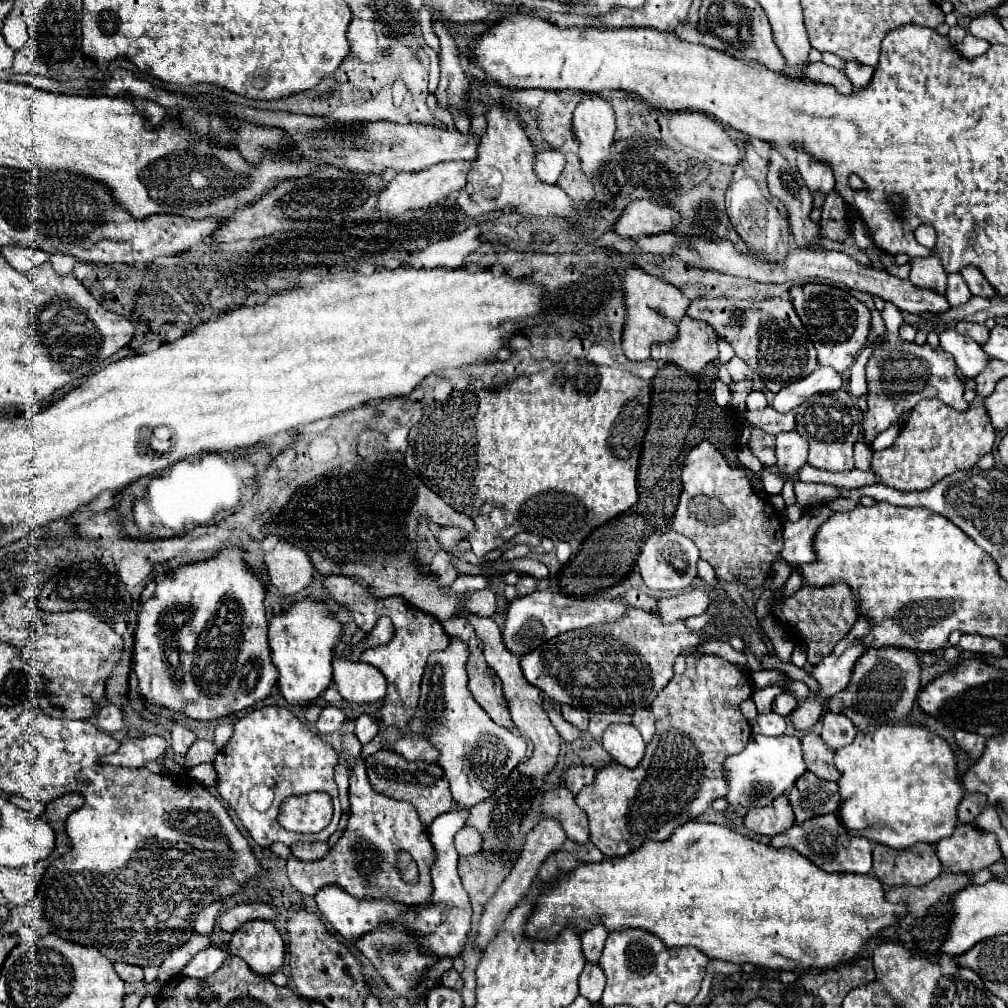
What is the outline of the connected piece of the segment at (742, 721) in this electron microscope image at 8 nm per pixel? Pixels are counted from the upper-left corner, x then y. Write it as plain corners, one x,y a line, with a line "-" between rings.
714,655
700,659
686,659
686,671
674,677
650,705
656,715
656,735
646,747
644,761
636,769
626,769
618,763
596,773
594,783
584,787
576,795
576,805
586,813
590,825
590,841
610,857
624,857
638,849
644,841
664,841
672,835
678,825
692,821
706,811
714,799
724,797
728,783
724,781
722,763
728,755
740,753
752,731
746,717
740,713
740,703
750,699
754,693
752,679
732,665
730,661

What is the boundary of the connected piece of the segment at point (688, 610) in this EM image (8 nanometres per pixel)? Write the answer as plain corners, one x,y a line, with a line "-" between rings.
692,589
692,591
684,591
678,595
670,595
670,597
662,597
658,599
658,609
656,613
660,613
660,619
664,619
664,623
672,623
678,619
688,619
692,615
700,615
708,609
708,593
702,589

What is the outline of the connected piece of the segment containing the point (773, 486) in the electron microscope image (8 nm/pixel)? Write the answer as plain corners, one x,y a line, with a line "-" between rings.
764,469
764,471
760,473
760,477
762,477
764,489
766,489
766,493
768,493
770,497
782,493
782,485
784,485
784,481
786,481
784,477
780,477
780,475
776,475
776,473
768,471
768,469

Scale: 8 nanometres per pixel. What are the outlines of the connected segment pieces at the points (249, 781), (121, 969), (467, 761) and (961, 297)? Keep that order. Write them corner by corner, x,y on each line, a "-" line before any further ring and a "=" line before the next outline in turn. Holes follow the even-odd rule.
278,705
262,707
238,719
228,745
222,751
218,751
214,761
214,769
218,775
216,789
218,795
236,811
238,819
248,829
250,837
260,847
270,847
274,841
282,841
286,845
294,845
298,841
328,841
328,837
336,831
342,815
338,787
334,781
336,763
338,753
326,741
314,735
304,723
300,723
288,709
-
314,791
324,791
332,797
334,815
330,825
320,833
308,835
286,831
276,819
280,803
290,795
=
114,963
116,973
126,981
126,983
142,983
144,981
144,971
142,967
128,965
128,963
=
452,637
450,645
428,659
422,675
422,693
410,729
430,737
430,743
440,747
440,767
444,769
452,795
460,805
476,805
488,799
524,759
526,741
518,733
496,725
488,713
474,701
468,689
466,675
468,645
=
950,273
948,275
948,291
946,291
946,299
948,299
950,307
964,305
964,301
968,301
970,297
972,297
972,293
968,291
964,277
960,273

